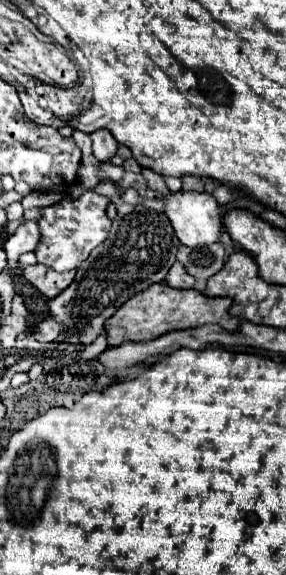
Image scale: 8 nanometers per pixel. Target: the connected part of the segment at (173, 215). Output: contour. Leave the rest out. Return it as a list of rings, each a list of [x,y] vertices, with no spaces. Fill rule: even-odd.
[[[176,191],[164,197],[164,215],[182,245],[198,247],[216,243],[220,235],[220,209],[210,193]]]

